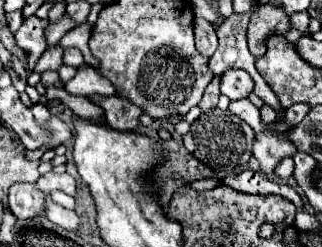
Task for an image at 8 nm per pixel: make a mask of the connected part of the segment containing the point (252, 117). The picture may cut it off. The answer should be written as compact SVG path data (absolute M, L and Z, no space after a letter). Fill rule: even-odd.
M248 98L232 101L229 105L229 110L233 114L240 116L255 132L285 133L294 128L294 125L284 124L283 122L263 123L260 117L260 110Z

